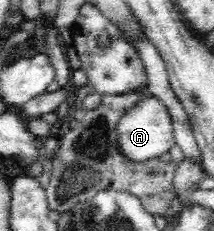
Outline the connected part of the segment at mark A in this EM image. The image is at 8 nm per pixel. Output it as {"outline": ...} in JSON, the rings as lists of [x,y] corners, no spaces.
{"outline":[[[157,97],[143,98],[118,121],[118,147],[127,160],[145,161],[157,158],[175,144],[169,110]]]}

